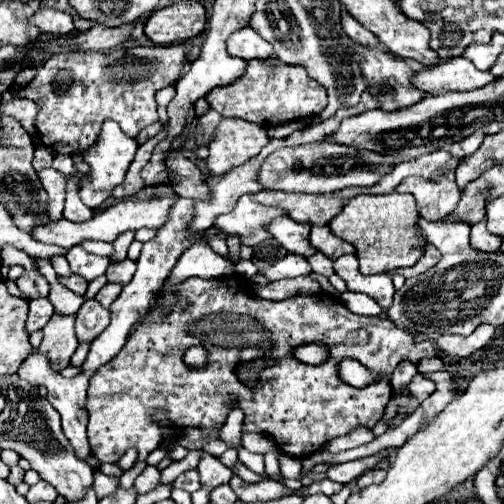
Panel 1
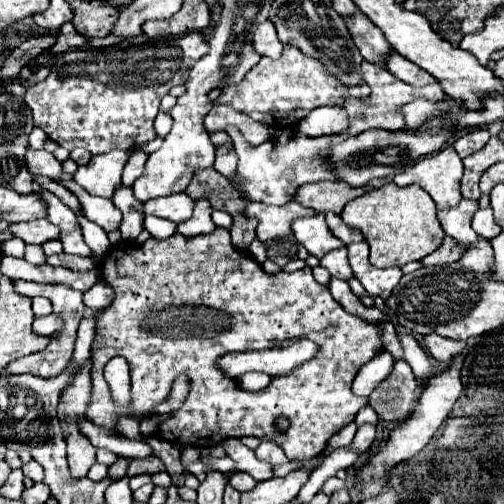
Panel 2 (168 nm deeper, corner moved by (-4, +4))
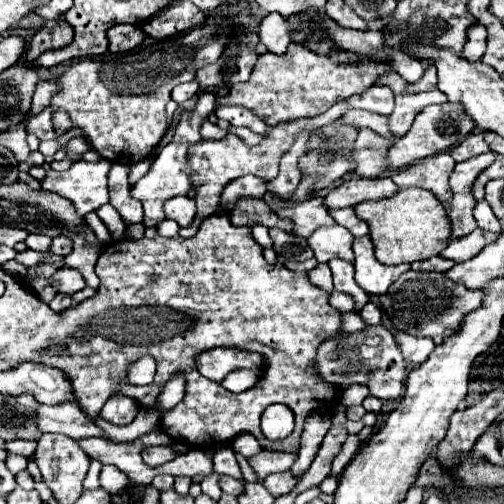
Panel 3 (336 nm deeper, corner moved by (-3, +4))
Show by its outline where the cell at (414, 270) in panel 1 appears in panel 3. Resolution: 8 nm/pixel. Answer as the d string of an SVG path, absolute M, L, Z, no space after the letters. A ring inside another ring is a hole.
M475 229L471 235L465 235L465 239L451 239L449 245L441 251L441 257L453 259L455 263L467 261L467 259L475 257L485 245L493 243L497 237L499 237L499 233Z

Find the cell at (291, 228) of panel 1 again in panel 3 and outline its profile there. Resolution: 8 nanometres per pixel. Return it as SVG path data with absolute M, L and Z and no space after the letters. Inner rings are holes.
M331 225L331 227L319 227L309 239L309 247L315 253L315 259L319 263L327 263L333 257L341 257L345 261L353 261L353 235L341 227L341 225Z

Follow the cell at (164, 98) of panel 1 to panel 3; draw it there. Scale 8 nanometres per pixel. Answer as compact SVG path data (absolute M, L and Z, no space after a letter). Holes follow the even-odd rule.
M189 81L189 83L185 83L185 85L177 85L177 87L171 91L171 99L173 99L175 103L185 103L187 99L191 99L191 97L197 93L197 89L199 89L199 85L197 85L195 81Z

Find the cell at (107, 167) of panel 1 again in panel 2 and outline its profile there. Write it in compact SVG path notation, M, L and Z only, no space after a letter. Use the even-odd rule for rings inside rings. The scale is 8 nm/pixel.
M112 149L110 153L94 155L88 165L78 167L78 171L74 173L74 181L80 187L84 187L90 195L110 199L116 191L116 185L120 183L128 155L130 151L122 151L122 149Z

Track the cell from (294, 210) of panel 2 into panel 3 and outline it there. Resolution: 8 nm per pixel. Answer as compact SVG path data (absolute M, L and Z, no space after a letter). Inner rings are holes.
M309 197L307 201L293 205L293 233L299 237L309 237L321 225L333 225L333 217L323 207L321 197Z

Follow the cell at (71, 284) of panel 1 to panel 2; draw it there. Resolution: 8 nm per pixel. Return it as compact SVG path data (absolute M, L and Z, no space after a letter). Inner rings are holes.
M60 253L60 255L50 255L46 259L48 265L60 265L60 267L66 267L66 269L72 269L72 271L90 271L96 267L96 261L94 257L76 257L76 255L66 255L66 253Z

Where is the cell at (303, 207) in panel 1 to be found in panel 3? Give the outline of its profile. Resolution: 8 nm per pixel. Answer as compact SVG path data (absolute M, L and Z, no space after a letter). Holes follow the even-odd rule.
M351 177L349 181L343 181L339 187L331 189L323 197L323 203L329 211L333 211L343 207L353 207L367 199L391 197L395 191L397 191L397 185L391 181L391 177L375 177L375 179Z

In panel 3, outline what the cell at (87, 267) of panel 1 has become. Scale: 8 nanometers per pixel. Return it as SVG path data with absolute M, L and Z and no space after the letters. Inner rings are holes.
M59 235L53 239L51 247L49 247L51 253L59 253L59 255L69 255L71 253L71 239L67 235Z

